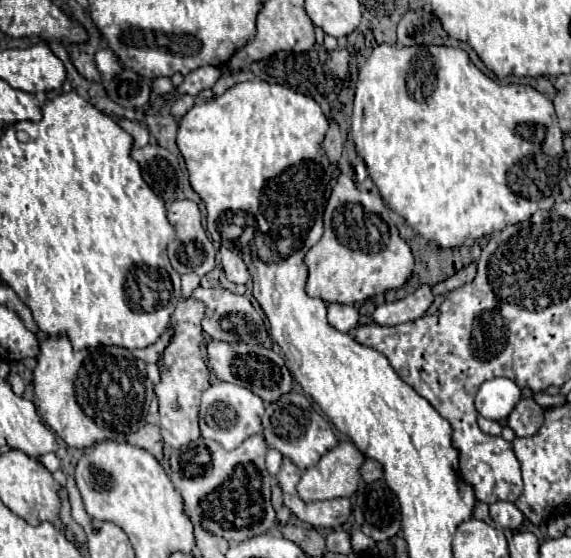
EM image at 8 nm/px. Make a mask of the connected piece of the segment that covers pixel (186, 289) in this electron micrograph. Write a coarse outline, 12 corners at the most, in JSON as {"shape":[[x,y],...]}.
{"shape":[[195,273],[181,275],[183,299],[199,287]]}

